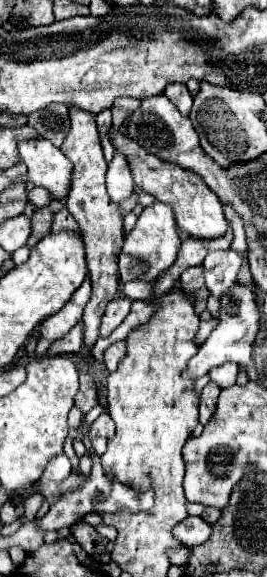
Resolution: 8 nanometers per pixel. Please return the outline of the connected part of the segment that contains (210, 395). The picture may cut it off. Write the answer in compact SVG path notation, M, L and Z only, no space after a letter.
M209 382L203 390L201 390L201 406L199 406L199 422L207 424L217 408L217 398L219 398L221 388L215 382Z

